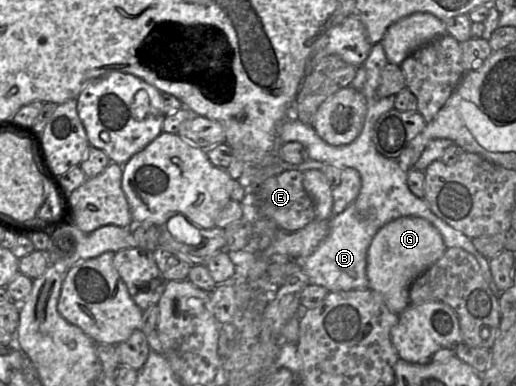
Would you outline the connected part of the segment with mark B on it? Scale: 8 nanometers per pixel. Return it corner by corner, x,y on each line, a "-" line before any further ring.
378,42
372,45
363,64
366,71
366,81
361,90
367,102
367,113
360,134
350,144
339,146
327,144
312,126
302,123
293,115
282,122
278,128
279,145
286,142
299,142
306,149
309,160
316,160
340,169
354,168
361,177
361,188
357,198
343,212
329,219
329,232
326,238
309,256
301,260
301,269
307,275
309,284
322,286
328,292
368,288
367,250
373,237
380,228
390,221
404,216
415,216
426,219
438,230
446,248
460,248
474,256
490,289
494,293
498,293
492,280
490,259
477,251
471,238
455,230
436,216
423,198
413,195
407,186
407,171
400,168
396,159
384,157
375,148
372,140
375,123
381,115
394,108
396,96
390,95
383,98
377,96
380,76
387,63
382,43

